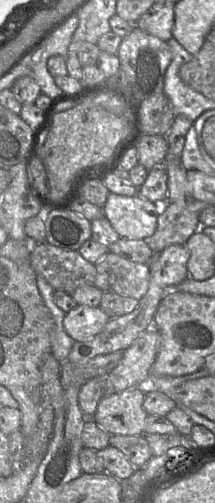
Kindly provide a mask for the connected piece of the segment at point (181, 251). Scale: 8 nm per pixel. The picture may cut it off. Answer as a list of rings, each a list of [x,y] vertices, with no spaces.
[[[173,244],[154,255],[150,266],[152,279],[163,289],[176,286],[189,277],[189,251],[185,244]]]

